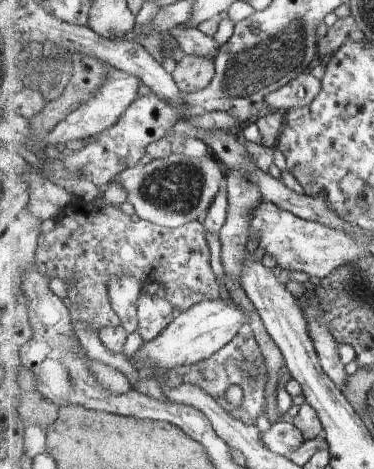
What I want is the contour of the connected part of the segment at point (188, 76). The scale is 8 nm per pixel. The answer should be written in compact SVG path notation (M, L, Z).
M183 55L172 73L181 92L190 94L204 90L212 82L217 70L212 58Z

